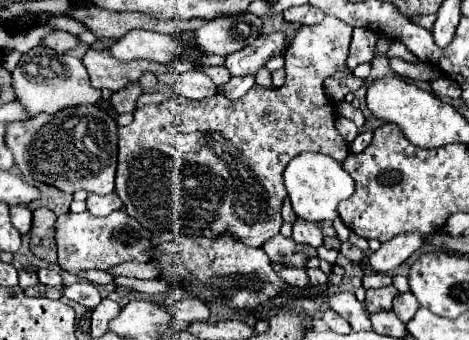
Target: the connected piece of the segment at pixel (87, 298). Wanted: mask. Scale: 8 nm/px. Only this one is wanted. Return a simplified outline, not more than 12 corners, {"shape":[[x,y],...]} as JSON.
{"shape":[[87,280],[65,286],[63,296],[97,308],[101,294]]}

